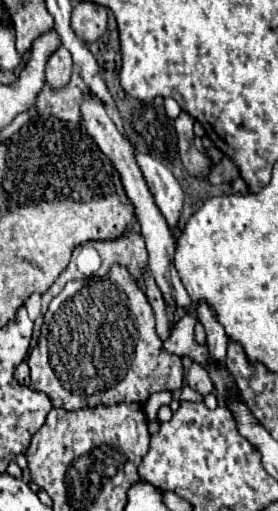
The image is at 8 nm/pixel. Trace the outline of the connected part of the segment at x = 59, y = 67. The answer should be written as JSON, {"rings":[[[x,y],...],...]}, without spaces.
{"rings":[[[61,45],[55,49],[55,53],[47,61],[47,69],[45,69],[47,81],[51,83],[51,87],[63,87],[63,85],[67,85],[71,71],[73,71],[71,53]]]}

